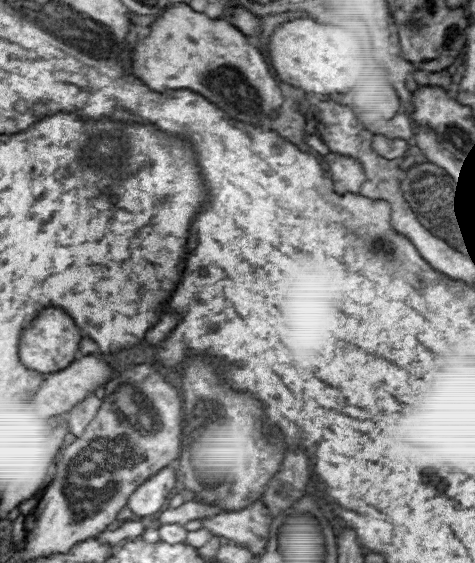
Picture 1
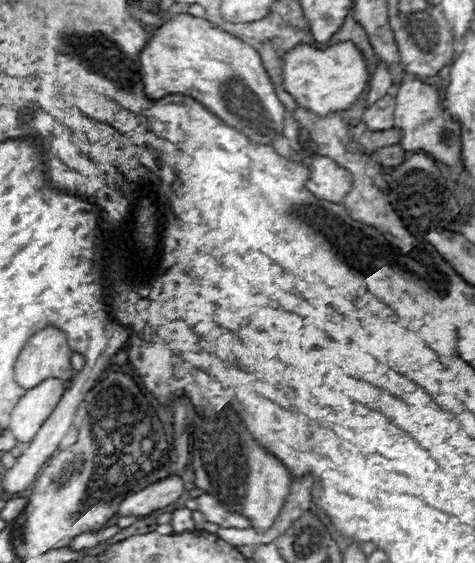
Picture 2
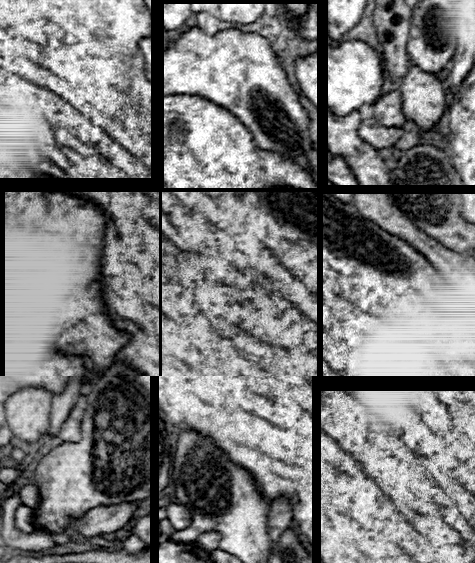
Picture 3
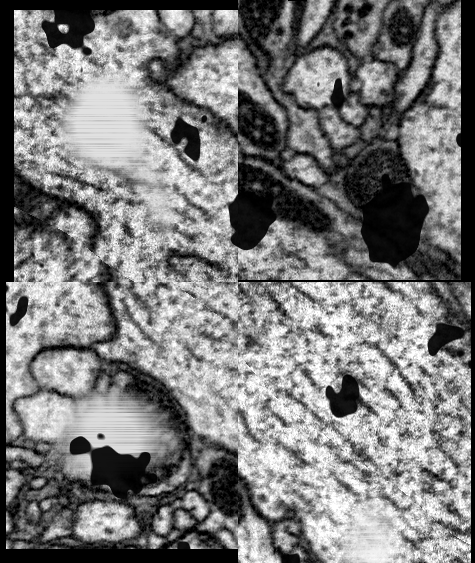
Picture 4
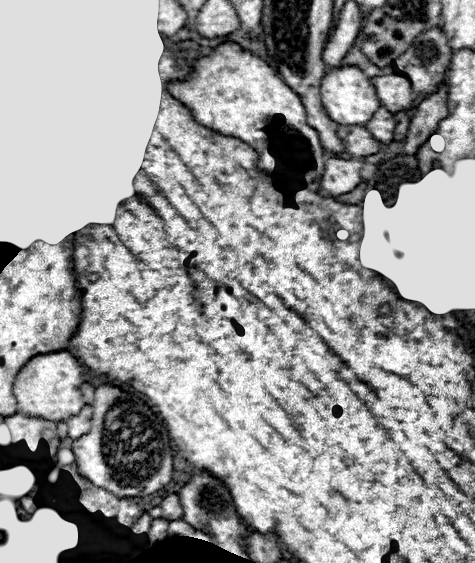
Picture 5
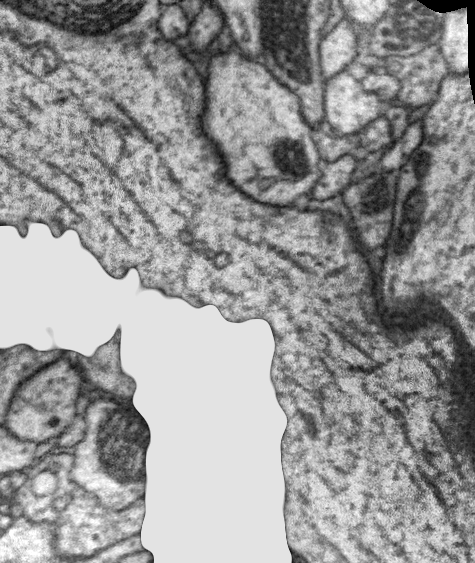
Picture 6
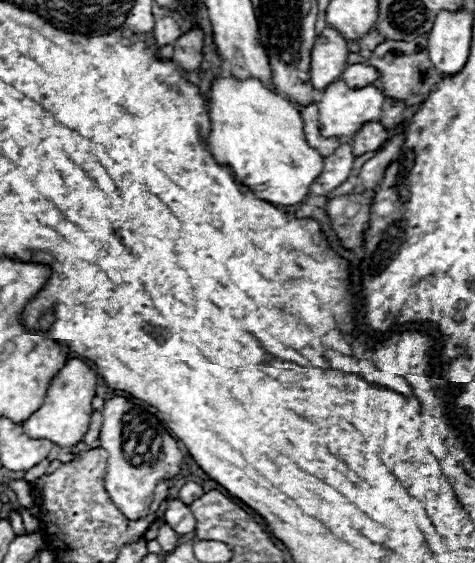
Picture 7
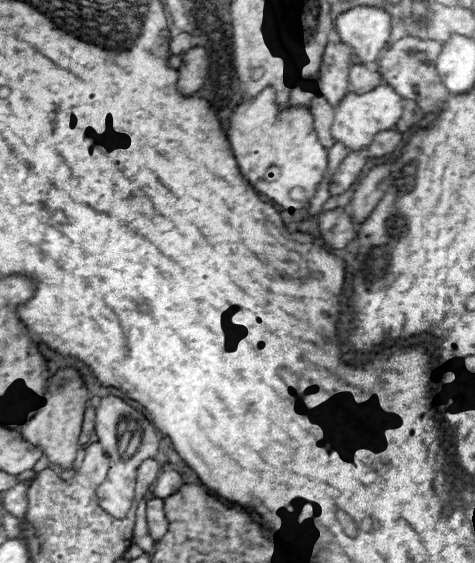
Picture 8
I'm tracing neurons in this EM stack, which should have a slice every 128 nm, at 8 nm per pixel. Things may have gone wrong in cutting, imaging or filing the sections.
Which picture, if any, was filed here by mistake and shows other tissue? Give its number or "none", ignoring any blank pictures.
none

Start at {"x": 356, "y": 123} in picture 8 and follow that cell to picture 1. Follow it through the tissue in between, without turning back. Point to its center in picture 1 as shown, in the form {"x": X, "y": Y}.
{"x": 318, "y": 59}

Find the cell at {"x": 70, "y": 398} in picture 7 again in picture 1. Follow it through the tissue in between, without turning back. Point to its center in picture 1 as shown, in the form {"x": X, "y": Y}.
{"x": 50, "y": 343}

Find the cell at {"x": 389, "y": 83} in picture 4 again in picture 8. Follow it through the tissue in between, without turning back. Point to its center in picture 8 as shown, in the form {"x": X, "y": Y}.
{"x": 360, "y": 80}

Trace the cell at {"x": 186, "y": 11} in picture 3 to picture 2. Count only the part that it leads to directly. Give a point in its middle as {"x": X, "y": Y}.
{"x": 150, "y": 10}

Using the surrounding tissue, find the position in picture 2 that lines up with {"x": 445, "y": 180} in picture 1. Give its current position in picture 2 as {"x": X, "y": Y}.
{"x": 441, "y": 191}

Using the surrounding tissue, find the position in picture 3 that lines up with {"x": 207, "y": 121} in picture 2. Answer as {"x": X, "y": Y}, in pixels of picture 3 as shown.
{"x": 218, "y": 117}

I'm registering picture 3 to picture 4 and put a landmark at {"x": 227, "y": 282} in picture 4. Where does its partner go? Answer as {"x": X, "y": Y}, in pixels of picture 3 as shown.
{"x": 235, "y": 306}

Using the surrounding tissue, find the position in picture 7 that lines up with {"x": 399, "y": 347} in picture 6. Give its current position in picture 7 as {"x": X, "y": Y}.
{"x": 391, "y": 339}

